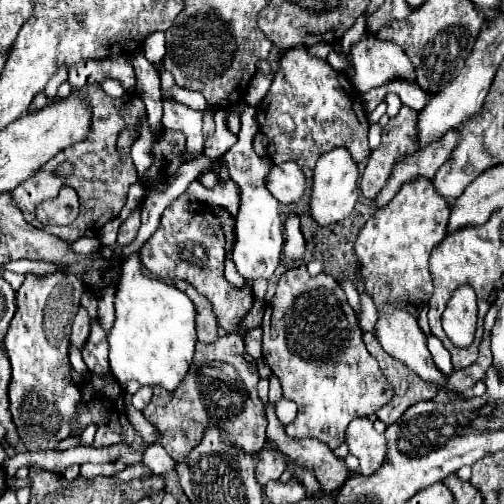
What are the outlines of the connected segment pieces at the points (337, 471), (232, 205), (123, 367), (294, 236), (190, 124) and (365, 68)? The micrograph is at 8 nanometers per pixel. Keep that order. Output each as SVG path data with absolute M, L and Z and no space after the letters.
M272 404L266 406L266 418L268 418L266 438L276 442L280 452L296 458L300 466L314 468L316 478L318 478L320 486L324 488L324 492L330 492L330 494L336 492L346 482L346 478L350 478L350 472L348 472L344 460L334 456L334 452L326 444L322 444L318 440L292 440L292 438L288 438L282 422L274 414Z
M198 180L190 182L188 190L190 196L194 196L196 200L208 204L208 206L226 206L230 210L230 214L238 214L238 206L240 206L240 190L238 186L228 180L228 182L218 182L214 188L204 188Z
M138 252L130 254L122 268L122 282L116 292L116 322L108 334L110 344L110 368L120 388L128 394L144 386L162 386L174 392L194 360L196 350L196 306L176 286L156 282L142 276L142 264Z
M290 212L286 216L284 236L286 236L286 242L284 242L284 262L292 264L296 260L302 260L304 254L306 254L306 240L304 240L302 230L300 230L300 216L298 214Z
M164 98L164 128L180 130L186 136L186 152L194 158L204 154L204 136L202 136L202 112L192 110L184 104L178 104L170 98Z
M366 34L354 44L350 56L356 70L354 86L362 94L386 86L392 80L416 82L416 70L404 50L392 42L378 42L372 34Z

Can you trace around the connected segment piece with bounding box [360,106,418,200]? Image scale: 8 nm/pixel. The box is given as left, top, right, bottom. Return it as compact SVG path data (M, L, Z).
M402 106L402 110L394 118L390 118L390 122L384 126L384 130L382 130L382 144L370 154L368 164L366 164L362 178L360 178L360 190L366 198L374 200L384 188L387 179L392 174L392 170L394 170L394 166L402 158L406 158L406 156L410 156L410 154L414 154L418 150L418 138L414 138L414 134L418 132L416 118L418 118L418 112L414 108Z

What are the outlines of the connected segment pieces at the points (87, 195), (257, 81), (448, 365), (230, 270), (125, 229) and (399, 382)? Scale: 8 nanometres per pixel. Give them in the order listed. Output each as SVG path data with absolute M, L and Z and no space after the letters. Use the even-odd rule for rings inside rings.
M100 84L84 86L80 90L80 94L88 96L90 104L94 106L90 134L86 136L84 142L78 142L78 144L62 150L58 156L54 156L42 168L42 174L46 172L46 174L52 176L56 166L62 164L64 160L68 160L68 162L72 162L76 166L74 172L64 178L64 186L72 186L78 192L78 196L80 196L78 220L74 220L68 226L42 226L48 232L52 232L52 234L56 234L56 236L60 236L60 238L64 238L68 242L76 242L82 236L98 236L100 228L106 222L114 220L120 214L120 210L124 208L128 188L130 188L130 184L134 184L138 180L138 174L136 174L132 158L130 156L122 156L116 150L116 142L118 142L120 132L124 128L134 128L136 132L140 132L142 130L142 120L146 118L146 108L144 108L144 102L142 102L142 98L138 94L126 92L120 98L110 98L100 88Z
M274 62L272 64L272 74L256 74L256 78L250 82L250 88L248 88L248 92L246 92L246 104L250 104L250 106L258 106L260 102L262 102L262 98L266 96L266 90L270 88L270 82L272 82L272 76L276 74L276 70L278 70L278 62Z
M428 336L428 346L430 346L432 358L434 358L438 370L442 370L444 374L452 374L454 372L452 358L450 358L450 352L444 348L444 344L436 336Z
M228 258L226 260L226 270L224 270L224 274L226 274L226 280L232 284L232 286L246 286L246 280L236 272L236 268L234 268L234 262Z
M136 210L134 214L130 214L130 218L120 226L118 230L118 246L128 246L140 228L140 210Z
M364 332L364 344L370 350L370 354L378 360L380 370L384 372L384 376L388 378L388 382L394 388L392 402L388 402L380 412L382 422L392 424L412 404L416 404L420 400L432 400L436 396L438 388L430 386L428 382L422 382L422 378L418 378L408 366L404 366L402 362L392 358L388 352L384 352L384 348L378 344L374 332Z

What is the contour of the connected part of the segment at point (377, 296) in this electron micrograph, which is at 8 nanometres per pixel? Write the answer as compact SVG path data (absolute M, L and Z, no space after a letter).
M416 178L414 182L406 182L402 190L364 224L354 242L354 252L366 294L370 294L378 308L404 308L414 316L422 312L434 294L434 282L428 270L430 252L444 240L448 216L450 202L440 198L430 180Z

